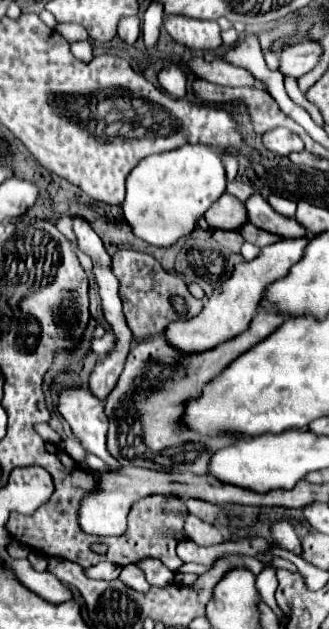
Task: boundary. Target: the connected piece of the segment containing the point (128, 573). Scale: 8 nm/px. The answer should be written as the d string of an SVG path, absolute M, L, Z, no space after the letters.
M135 564L125 566L125 568L121 570L119 578L121 578L121 582L123 582L125 586L129 586L129 588L137 588L139 592L147 592L147 590L151 588L149 582L147 582L147 578L145 578L145 574L143 574Z

